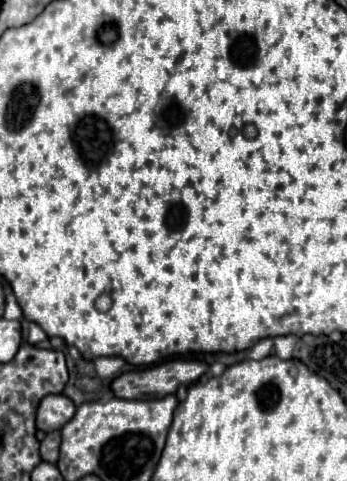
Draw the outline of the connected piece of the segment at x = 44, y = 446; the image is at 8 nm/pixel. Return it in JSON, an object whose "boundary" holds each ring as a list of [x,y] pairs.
{"boundary":[[[50,431],[46,433],[44,441],[40,443],[40,455],[48,463],[58,461],[58,451],[60,451],[60,431]]]}

